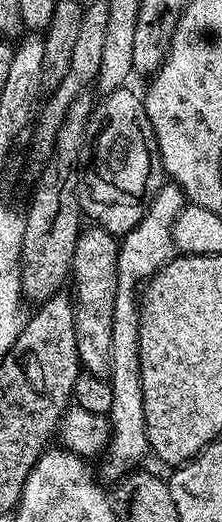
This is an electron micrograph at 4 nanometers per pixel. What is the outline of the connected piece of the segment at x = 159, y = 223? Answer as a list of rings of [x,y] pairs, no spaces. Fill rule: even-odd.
[[[172,181],[162,182],[160,189],[155,193],[155,197],[149,202],[149,208],[145,211],[144,217],[139,221],[139,225],[135,225],[135,229],[131,229],[128,233],[123,236],[120,240],[118,249],[117,249],[117,288],[115,289],[115,317],[111,317],[111,373],[109,374],[108,380],[111,384],[111,409],[107,416],[109,421],[109,445],[105,448],[103,454],[100,456],[99,462],[101,462],[101,471],[99,467],[99,475],[106,484],[113,485],[118,481],[125,478],[130,472],[136,472],[138,468],[142,465],[141,458],[144,455],[148,456],[150,454],[149,442],[147,441],[147,425],[145,424],[145,410],[143,409],[143,381],[141,380],[141,358],[139,357],[139,317],[141,316],[141,305],[139,302],[139,292],[142,290],[143,281],[148,281],[157,274],[158,271],[164,269],[170,261],[175,258],[175,248],[173,246],[173,226],[175,225],[175,217],[179,217],[179,213],[183,208],[187,206],[187,200],[185,194],[181,192],[180,187]]]

